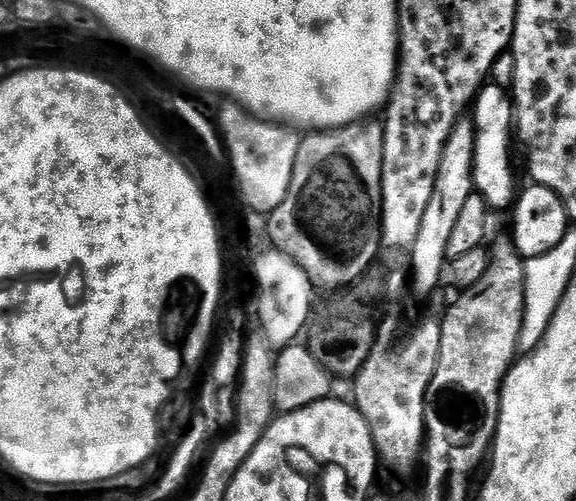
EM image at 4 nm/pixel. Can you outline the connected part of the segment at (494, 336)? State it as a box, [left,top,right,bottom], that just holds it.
[433,215,525,416]

